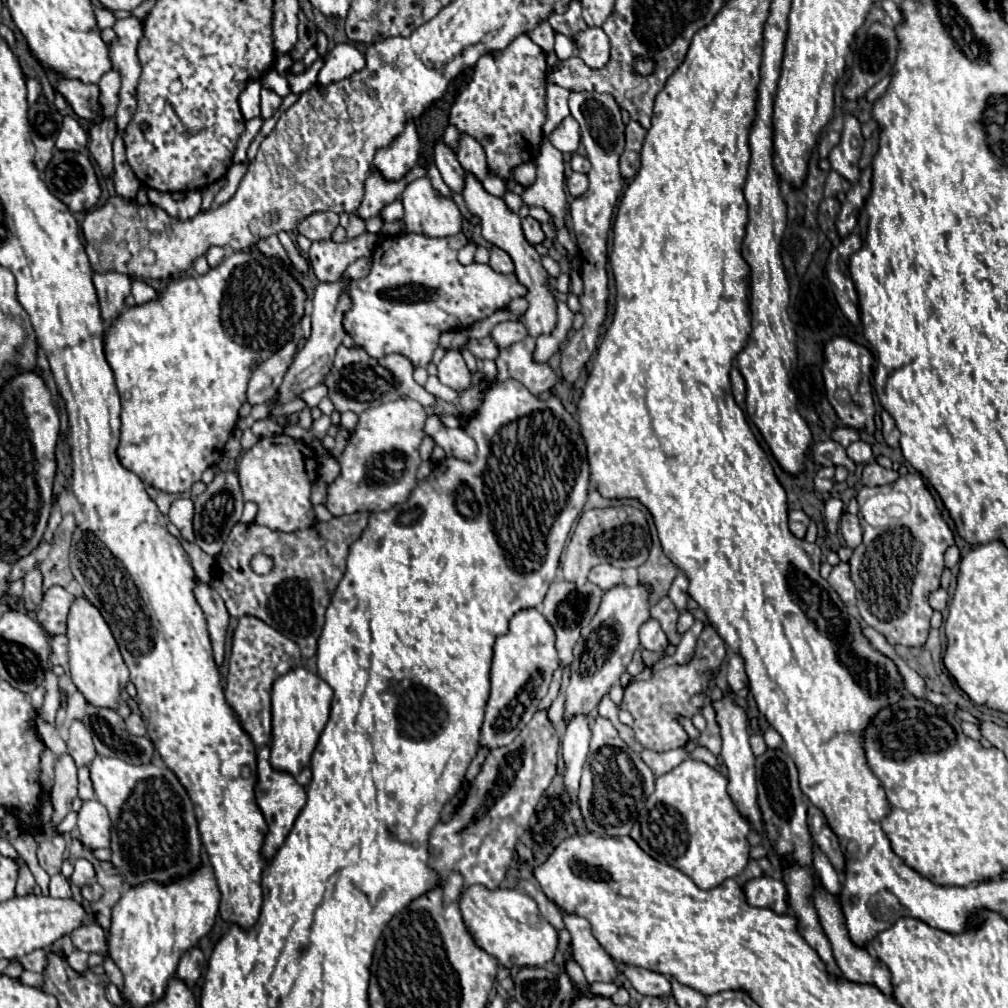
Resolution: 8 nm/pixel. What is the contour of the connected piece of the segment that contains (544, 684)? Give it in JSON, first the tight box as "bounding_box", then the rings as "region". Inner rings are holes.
{"bounding_box":[479,608,559,750],"region":[[[527,608],[517,612],[509,622],[509,632],[499,636],[493,646],[491,664],[491,696],[485,708],[485,720],[481,726],[479,746],[493,750],[507,746],[529,724],[541,698],[547,694],[551,676],[559,666],[555,650],[555,632],[551,624],[535,610]]]}

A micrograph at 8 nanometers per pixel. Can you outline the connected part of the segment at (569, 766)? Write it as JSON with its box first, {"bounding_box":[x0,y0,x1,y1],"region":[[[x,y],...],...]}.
{"bounding_box":[561,716,591,834],"region":[[[575,716],[567,724],[567,732],[561,740],[561,750],[563,750],[563,762],[565,762],[565,788],[571,796],[569,804],[569,818],[571,824],[579,828],[579,832],[589,834],[589,830],[583,824],[583,816],[577,804],[577,792],[579,792],[579,778],[581,770],[589,752],[589,740],[591,740],[591,730],[589,730],[589,718],[587,716]]]}

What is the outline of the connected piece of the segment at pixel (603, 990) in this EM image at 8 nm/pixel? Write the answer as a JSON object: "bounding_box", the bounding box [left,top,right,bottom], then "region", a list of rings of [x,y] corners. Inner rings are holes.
{"bounding_box":[589,982,619,996],"region":[[[599,982],[599,984],[589,984],[589,988],[591,988],[591,992],[593,992],[593,994],[603,994],[603,996],[613,996],[613,994],[619,990],[619,986],[617,986],[615,982]]]}

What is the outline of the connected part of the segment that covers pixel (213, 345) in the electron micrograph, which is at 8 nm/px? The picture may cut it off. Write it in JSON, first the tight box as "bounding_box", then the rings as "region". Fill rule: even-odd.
{"bounding_box":[105,250,307,494],"region":[[[255,250],[251,252],[233,252],[223,258],[223,262],[215,268],[211,268],[203,276],[181,276],[173,278],[167,288],[159,294],[157,300],[151,300],[141,306],[125,308],[121,316],[115,320],[115,324],[109,328],[107,338],[105,338],[105,356],[115,372],[115,384],[121,396],[121,444],[117,450],[117,456],[121,464],[129,470],[133,470],[143,482],[149,482],[151,486],[177,494],[177,492],[189,492],[191,484],[201,480],[201,474],[213,466],[221,456],[223,456],[223,446],[237,426],[239,420],[239,408],[246,401],[246,391],[249,382],[249,376],[253,374],[253,368],[261,364],[261,360],[267,360],[277,352],[277,348],[283,348],[289,340],[295,338],[295,332],[299,328],[301,316],[305,316],[305,306],[307,306],[307,292],[303,286],[291,276],[291,272],[279,264],[279,260],[269,258],[265,254],[259,254]]]}

